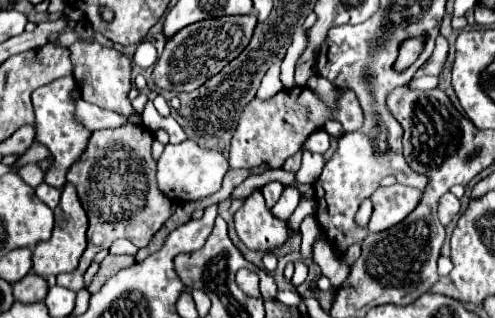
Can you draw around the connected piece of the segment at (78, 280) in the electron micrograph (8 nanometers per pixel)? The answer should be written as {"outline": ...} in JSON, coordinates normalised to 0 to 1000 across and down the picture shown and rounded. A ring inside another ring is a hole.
{"outline":[[[251,393],[238,406],[190,412],[170,494],[162,494],[133,544],[133,569],[158,601],[158,619],[178,670],[178,777],[162,833],[145,858],[117,865],[121,903],[162,915],[170,903],[170,852],[182,840],[190,802],[218,783],[226,758],[251,745],[275,777],[295,777],[307,739],[352,670],[352,638],[315,594],[315,513],[303,487],[307,425],[291,393]]]}

